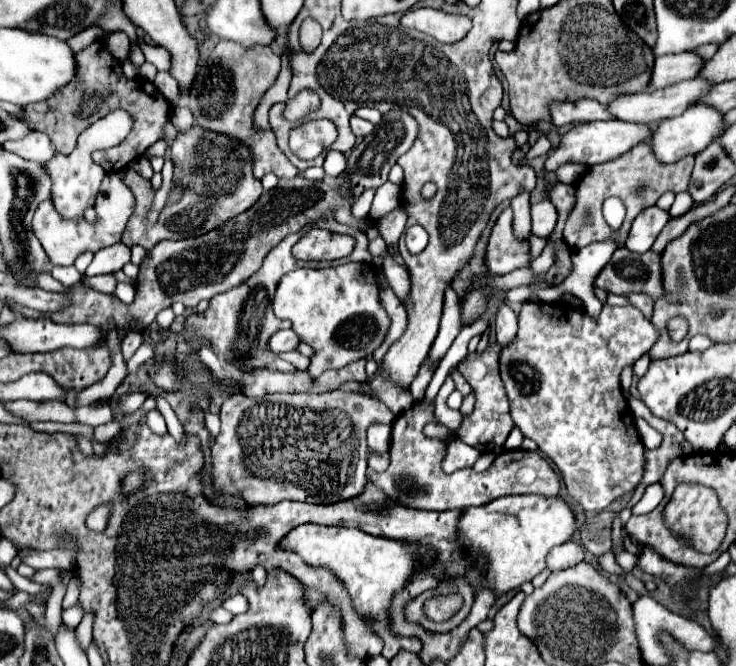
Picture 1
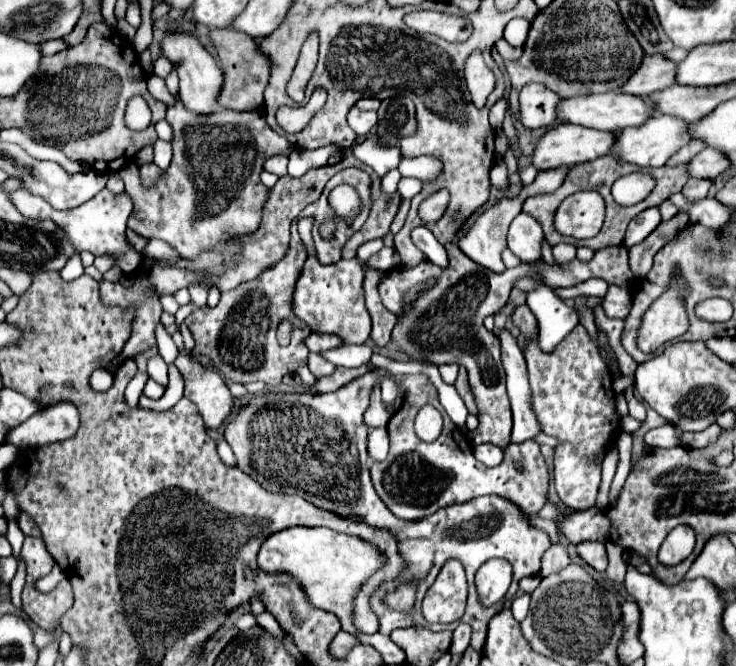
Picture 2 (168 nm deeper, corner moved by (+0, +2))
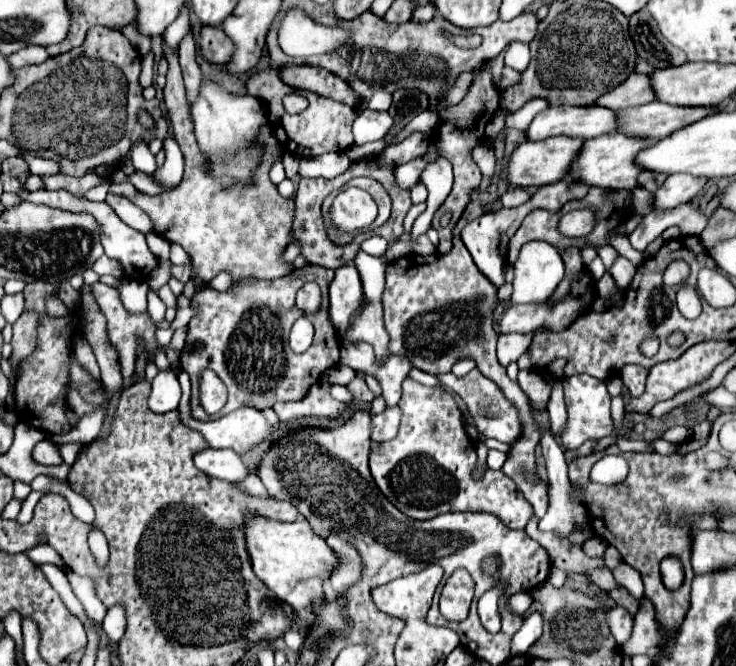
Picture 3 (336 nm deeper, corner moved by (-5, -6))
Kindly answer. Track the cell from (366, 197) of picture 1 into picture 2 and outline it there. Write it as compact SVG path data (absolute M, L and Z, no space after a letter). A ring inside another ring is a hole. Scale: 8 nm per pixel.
M393 169L391 173L387 173L387 175L381 179L381 191L383 191L383 193L395 193L399 179L401 179L399 171Z

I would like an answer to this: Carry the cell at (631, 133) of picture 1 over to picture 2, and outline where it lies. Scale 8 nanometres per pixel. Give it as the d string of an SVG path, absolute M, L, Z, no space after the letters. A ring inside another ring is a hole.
M561 123L553 129L549 129L537 143L537 149L533 153L533 165L543 171L543 169L555 169L561 165L575 165L575 163L587 163L597 157L609 155L611 147L615 145L615 135L613 131L597 131L597 129L587 129L571 123Z

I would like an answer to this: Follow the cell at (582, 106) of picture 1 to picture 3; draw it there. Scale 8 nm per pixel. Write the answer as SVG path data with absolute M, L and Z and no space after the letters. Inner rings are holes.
M544 101L526 103L520 111L514 111L514 113L506 115L506 127L514 127L514 129L524 131L524 127L528 127L528 123L534 119L534 115L540 113L544 107L548 107L548 103L544 103Z

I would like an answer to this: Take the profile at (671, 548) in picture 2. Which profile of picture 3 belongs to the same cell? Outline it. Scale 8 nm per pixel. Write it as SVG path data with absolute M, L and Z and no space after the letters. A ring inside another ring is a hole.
M666 557L660 563L660 571L662 571L662 581L664 581L666 589L678 589L680 583L684 581L684 571L682 571L680 559L676 559L676 557Z

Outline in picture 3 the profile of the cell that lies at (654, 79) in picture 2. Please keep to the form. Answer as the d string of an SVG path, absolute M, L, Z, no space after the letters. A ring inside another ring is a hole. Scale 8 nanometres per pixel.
M632 73L624 83L620 83L620 87L614 87L612 91L608 91L600 99L596 99L594 105L602 105L612 111L622 111L622 109L646 105L652 101L654 101L654 95L648 87L648 75Z

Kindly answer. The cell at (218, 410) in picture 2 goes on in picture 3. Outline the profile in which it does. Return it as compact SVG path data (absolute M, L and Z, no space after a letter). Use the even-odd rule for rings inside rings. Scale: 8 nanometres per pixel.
M180 371L178 373L178 381L180 381L180 387L182 387L182 399L180 399L180 405L178 405L178 413L180 413L180 423L202 433L202 437L206 439L206 443L212 447L212 449L232 449L236 453L248 453L250 449L254 449L256 445L260 445L266 437L270 437L276 427L270 425L264 415L260 415L260 409L256 407L242 407L216 419L214 421L196 421L190 417L190 389L186 387L186 371Z

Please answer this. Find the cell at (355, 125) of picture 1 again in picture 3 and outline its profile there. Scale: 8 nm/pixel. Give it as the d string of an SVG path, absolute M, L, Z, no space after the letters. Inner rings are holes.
M366 109L354 121L354 139L358 145L378 141L392 129L392 125L394 125L394 121L388 111Z

